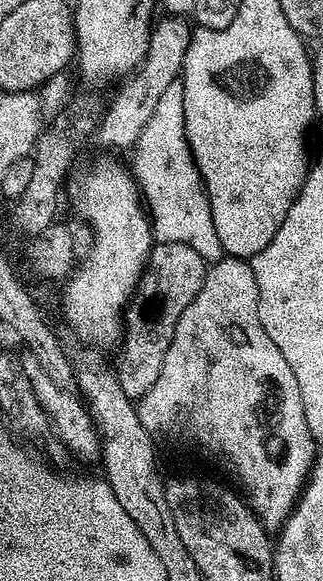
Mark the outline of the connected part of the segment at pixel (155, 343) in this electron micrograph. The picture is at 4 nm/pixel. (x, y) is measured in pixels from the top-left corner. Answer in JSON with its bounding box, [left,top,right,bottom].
[119,242,207,398]

